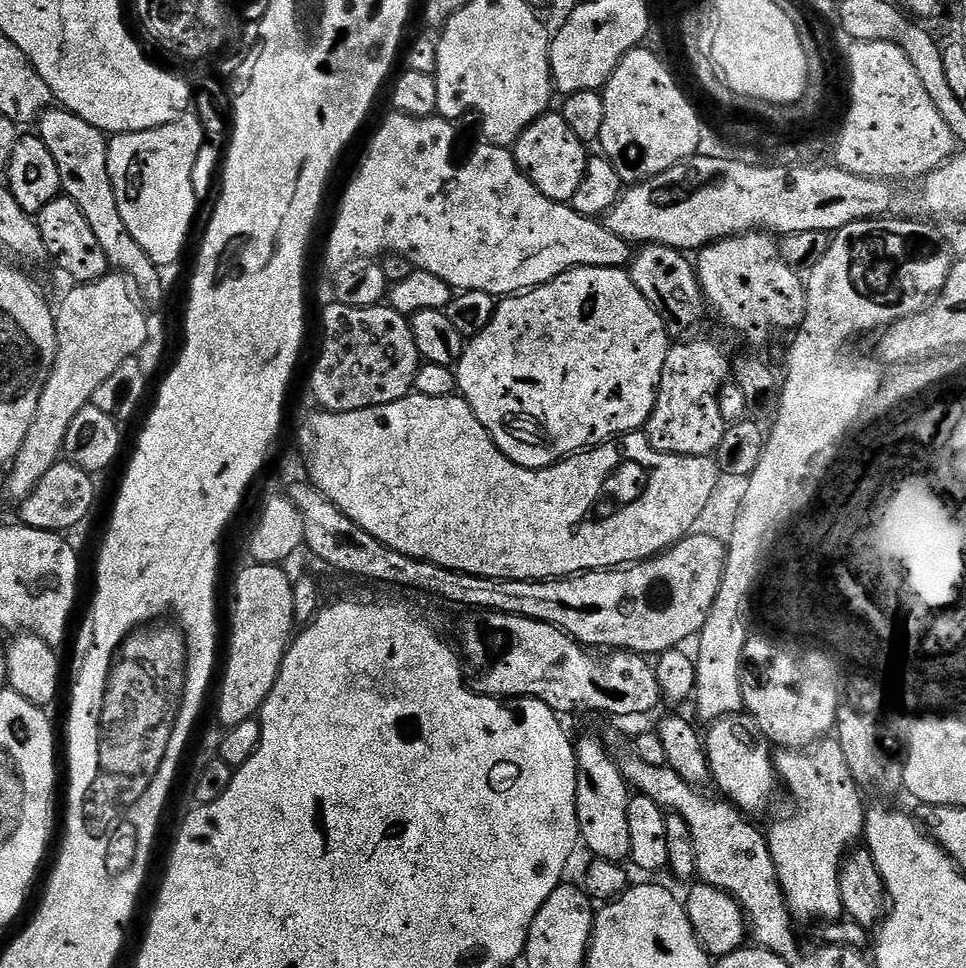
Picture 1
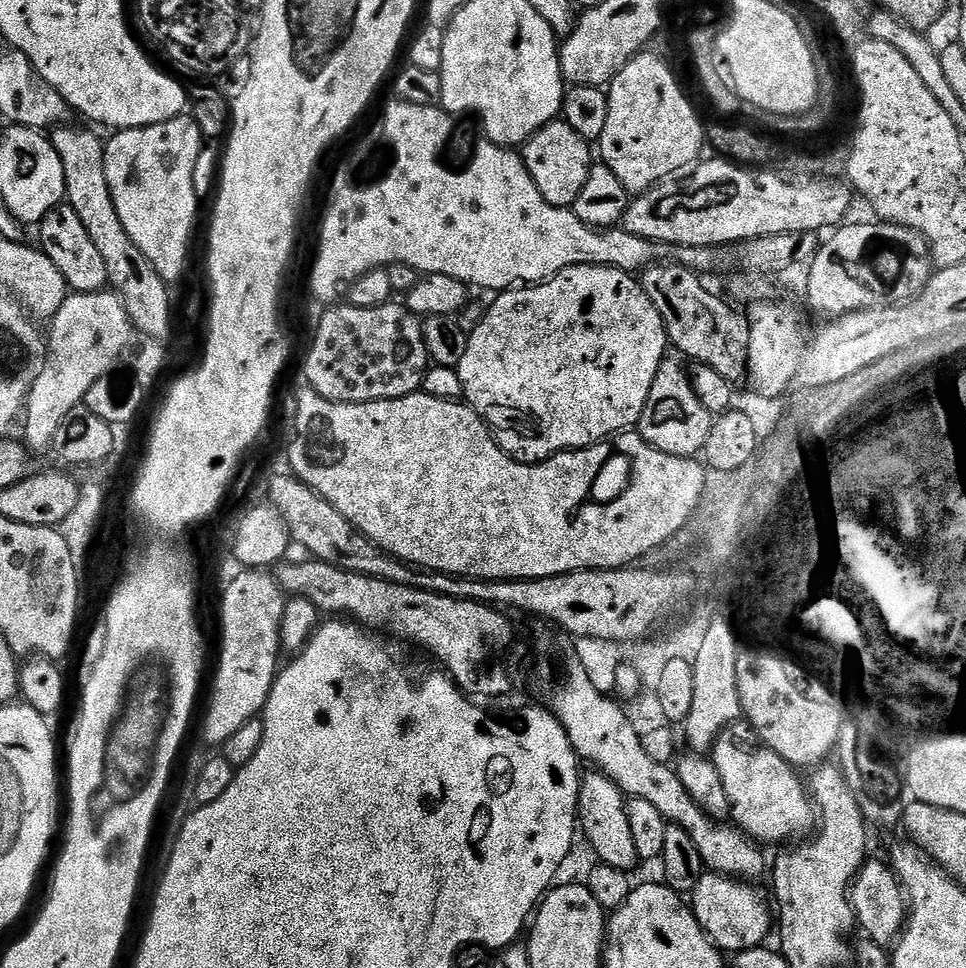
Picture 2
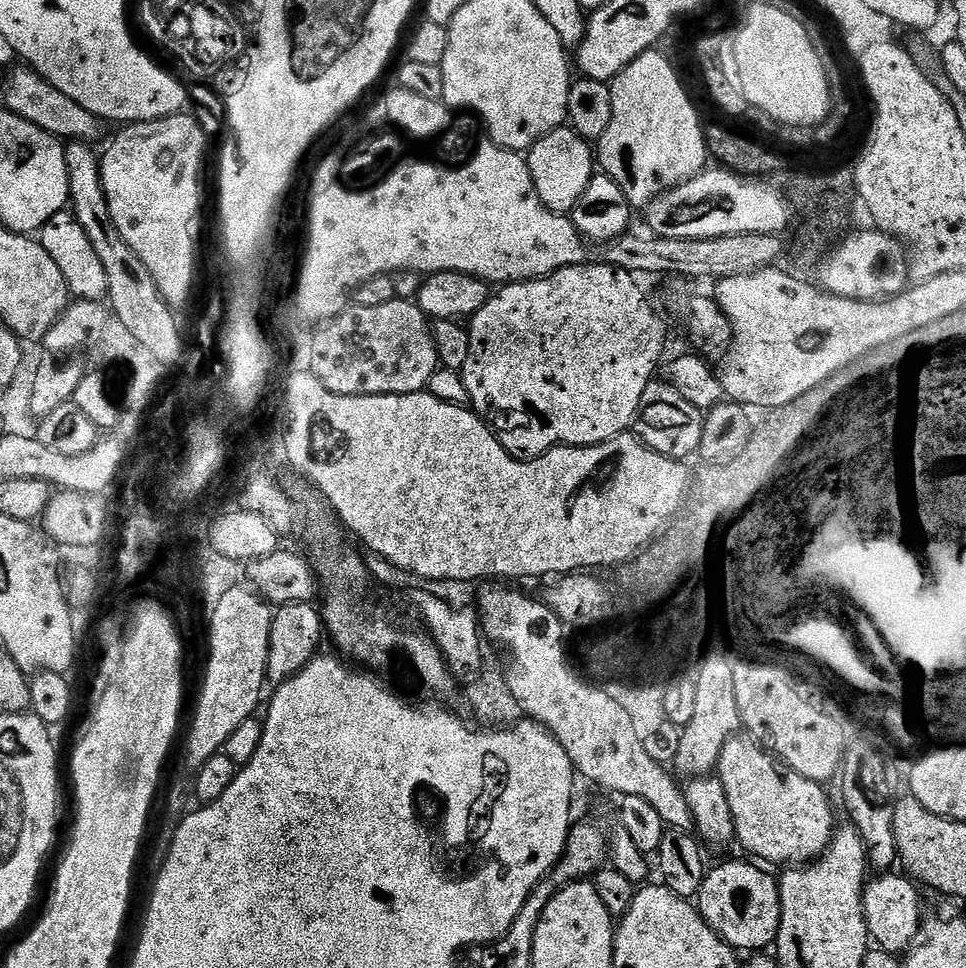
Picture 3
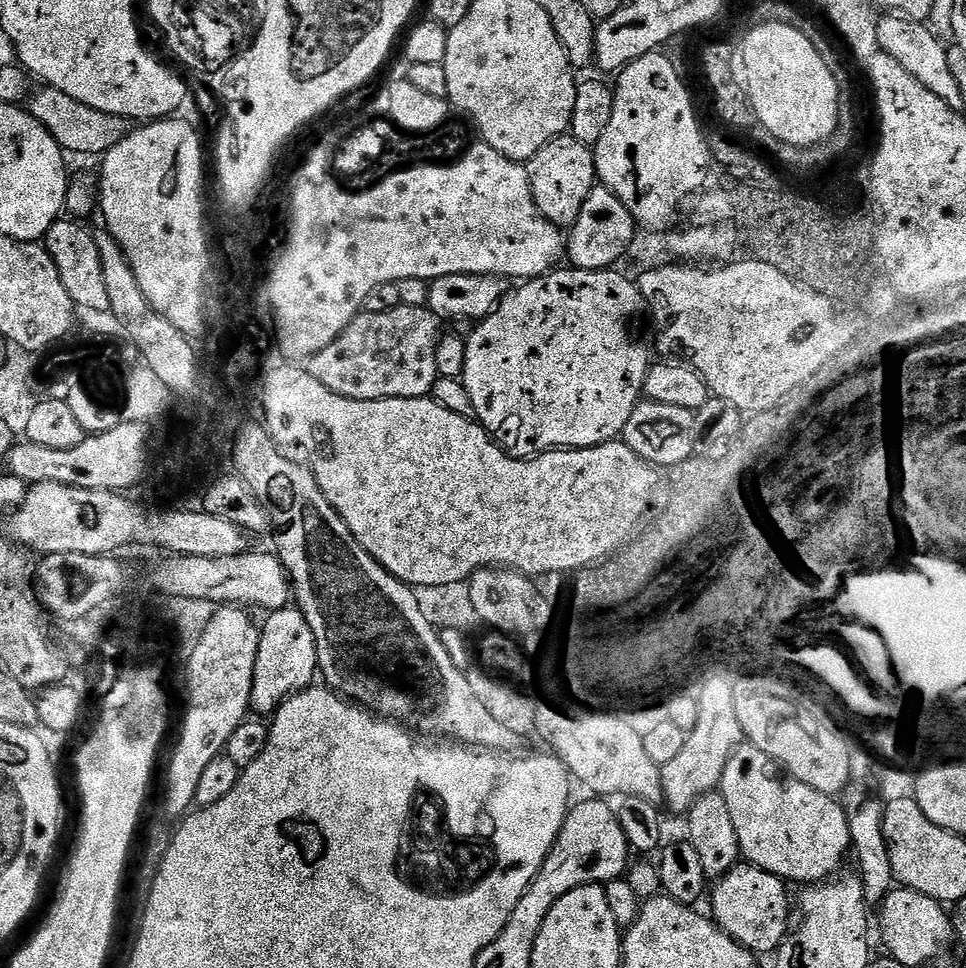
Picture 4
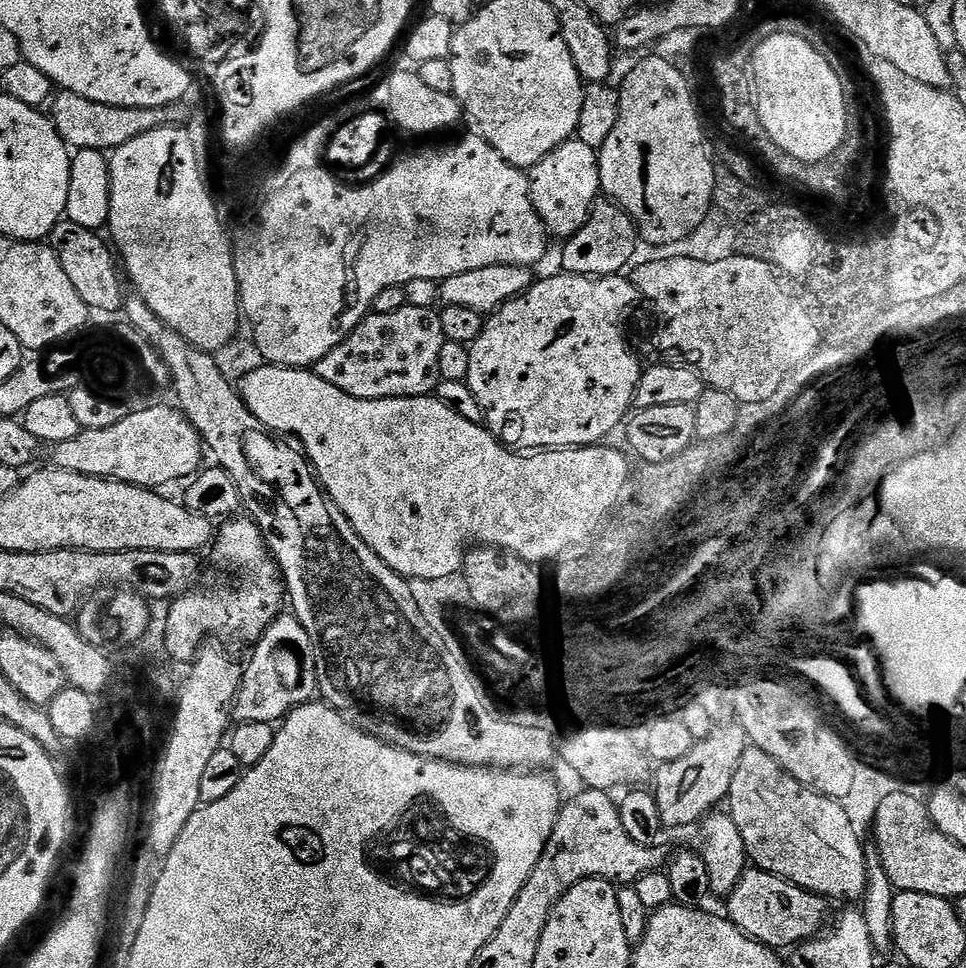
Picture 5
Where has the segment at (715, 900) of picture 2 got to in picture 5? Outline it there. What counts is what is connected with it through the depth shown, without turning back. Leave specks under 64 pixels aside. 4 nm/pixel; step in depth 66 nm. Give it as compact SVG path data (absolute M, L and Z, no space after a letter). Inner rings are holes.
M755 866L744 871L733 892L726 897L726 903L727 919L749 938L773 950L788 950L803 944L806 940L815 940L826 928L824 915L827 914L829 905L825 897L799 888L797 884L792 884L781 876L762 872Z

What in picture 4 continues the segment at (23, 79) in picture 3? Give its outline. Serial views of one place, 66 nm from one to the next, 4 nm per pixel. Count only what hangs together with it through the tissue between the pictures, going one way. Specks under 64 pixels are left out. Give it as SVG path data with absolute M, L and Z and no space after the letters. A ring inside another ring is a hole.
M44 86L41 89L41 92L36 90L31 93L30 111L38 122L42 122L42 126L46 126L46 130L50 130L65 153L77 152L80 156L100 158L128 136L130 121L127 116L102 114L102 110L94 110L94 106L86 106L57 88Z

